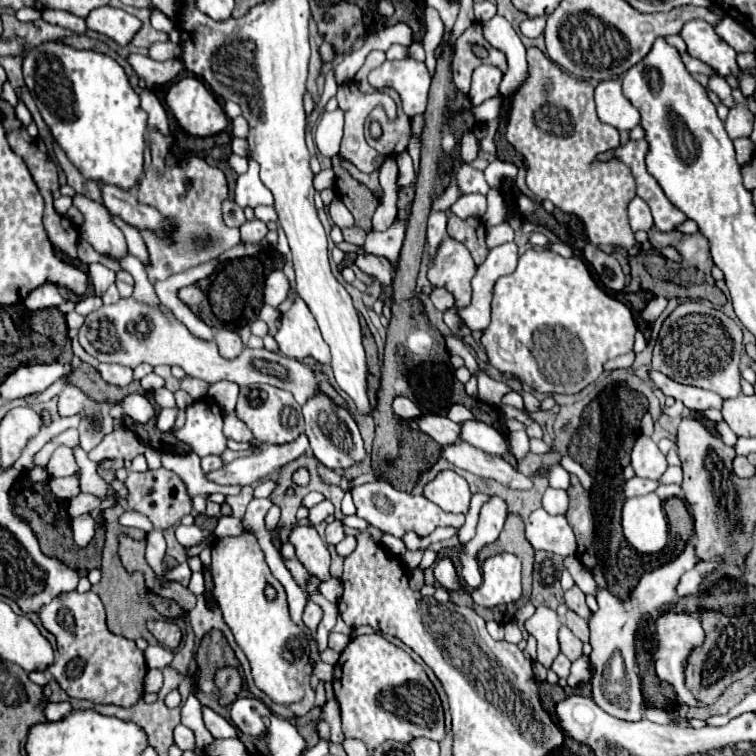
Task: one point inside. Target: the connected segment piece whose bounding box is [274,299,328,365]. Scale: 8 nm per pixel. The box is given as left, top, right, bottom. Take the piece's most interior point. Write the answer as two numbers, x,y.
298,338

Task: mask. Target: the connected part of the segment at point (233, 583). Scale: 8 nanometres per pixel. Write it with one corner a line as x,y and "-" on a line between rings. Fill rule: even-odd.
252,533
218,539
211,547
210,571
213,597
222,611
224,623
230,627
238,647
246,653
254,683
274,703
292,705
304,697
304,667
308,665
308,639
304,631
290,619
286,591
272,575
264,561
264,553
-
272,583
278,591
274,601
264,597
264,585

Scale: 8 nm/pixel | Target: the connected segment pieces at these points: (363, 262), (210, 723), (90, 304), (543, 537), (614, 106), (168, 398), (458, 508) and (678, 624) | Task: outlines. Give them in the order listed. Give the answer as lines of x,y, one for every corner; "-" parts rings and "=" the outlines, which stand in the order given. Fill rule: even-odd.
366,253
366,255
360,255
360,257
356,259
356,265
358,265
364,273
378,277
384,287
390,285
390,277
392,277
392,269
390,269
390,267
392,267
392,265
390,265
386,259
=
202,707
202,717
204,717
204,723
206,723
206,729
212,733
212,737
230,737
230,735
236,735
236,727
226,721
222,715
214,713
210,707
=
84,297
84,299
80,299
80,303
76,305
76,311
80,313
80,315
88,315
88,313
92,313
92,311
96,311
98,307
102,305
102,299
100,297
=
536,509
526,519
526,539
536,551
548,551
562,557
576,553
576,537
566,521
566,515
550,515
=
602,81
596,87
596,111
602,123
608,123
618,131
634,129
640,123
640,113
624,97
620,81
=
166,387
154,391
154,401
160,405
160,407
176,407
176,401
174,401
174,393
168,391
=
440,471
436,479
424,487
424,497
446,513
466,515
472,493
462,475
458,475
456,471
=
660,611
654,617
654,623
656,623
654,663
656,663
656,675
658,675
658,679
660,681
668,681
668,683
674,685
680,703
686,703
688,707
704,707
704,703
700,703
692,695
692,691
684,685
684,667
686,667
686,661
688,661
690,653
694,649
702,647
702,643
706,641
706,633
702,629
700,619
696,615
690,615
690,613
670,613
670,615
666,615
664,611

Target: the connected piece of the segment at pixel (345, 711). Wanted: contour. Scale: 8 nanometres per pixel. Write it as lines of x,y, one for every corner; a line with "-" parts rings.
382,635
350,639
338,659
334,693
340,705
344,735
360,739
368,747
368,753
388,739
400,743
410,743
418,737
438,743
444,739
442,703
424,667

